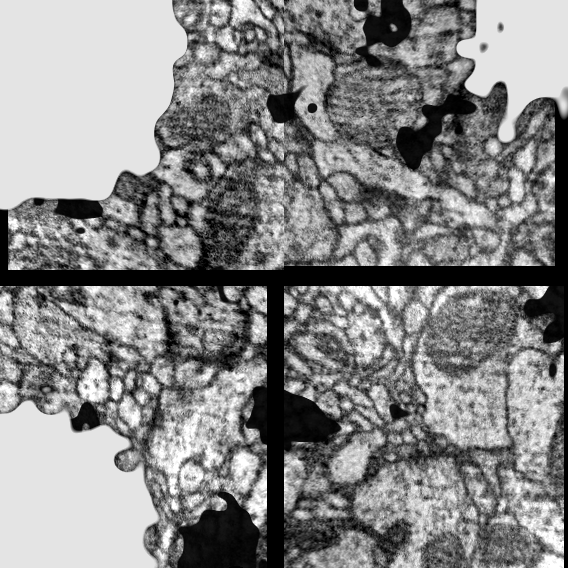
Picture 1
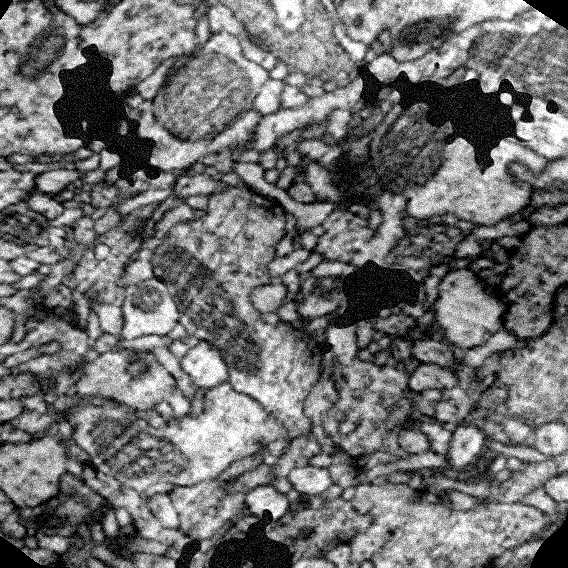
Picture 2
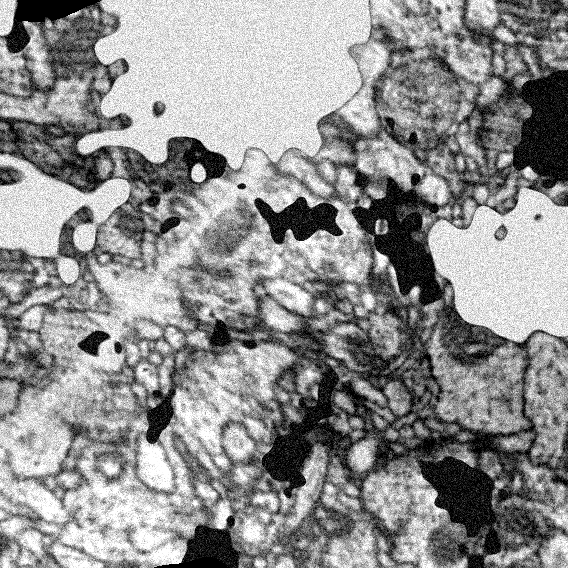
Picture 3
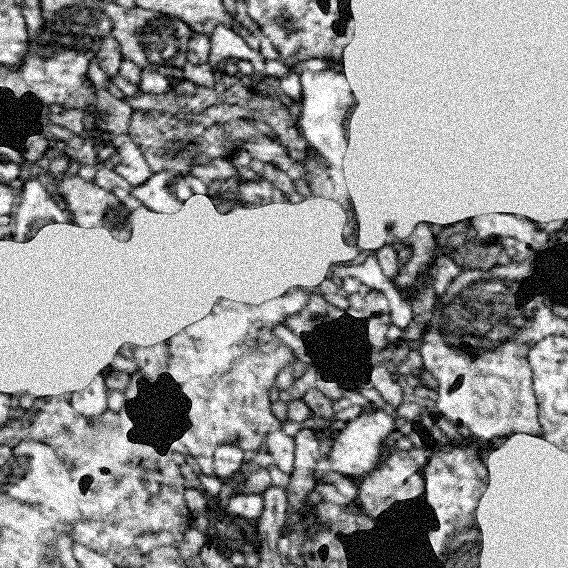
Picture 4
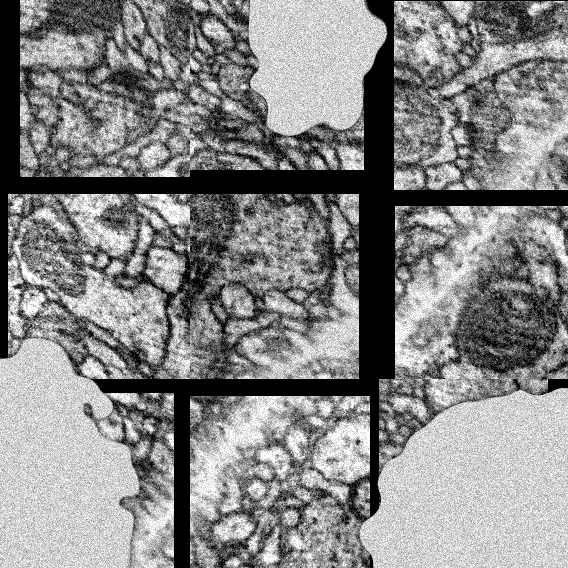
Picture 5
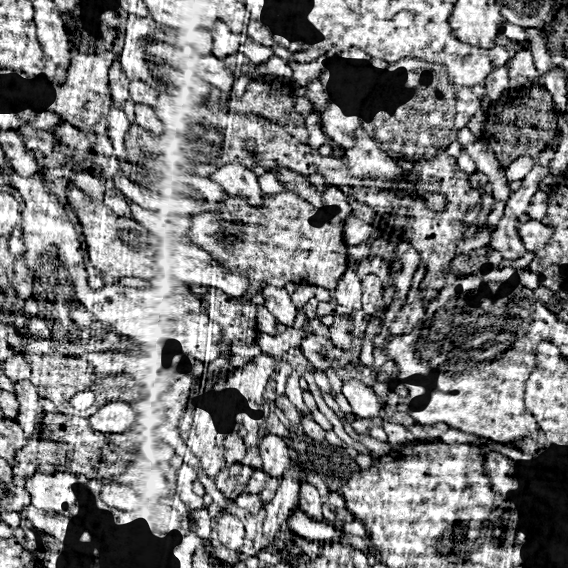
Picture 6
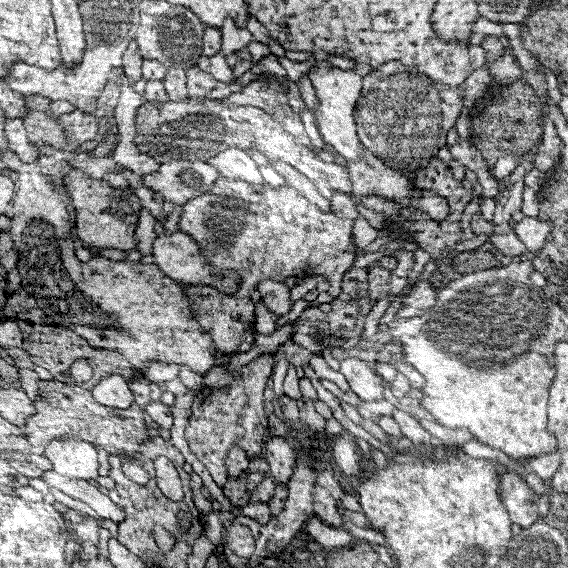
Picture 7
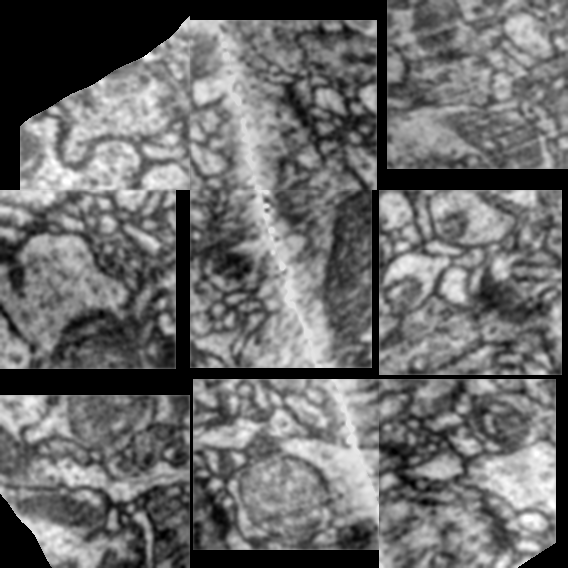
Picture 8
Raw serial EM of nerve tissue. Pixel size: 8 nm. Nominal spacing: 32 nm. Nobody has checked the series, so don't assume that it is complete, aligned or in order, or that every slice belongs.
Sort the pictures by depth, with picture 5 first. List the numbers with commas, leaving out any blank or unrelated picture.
5, 2, 8, 4, 1, 3, 7, 6

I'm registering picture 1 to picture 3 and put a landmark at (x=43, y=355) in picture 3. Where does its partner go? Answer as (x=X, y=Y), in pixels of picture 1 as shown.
(x=28, y=358)

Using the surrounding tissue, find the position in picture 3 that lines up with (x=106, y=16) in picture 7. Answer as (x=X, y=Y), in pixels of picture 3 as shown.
(x=76, y=46)

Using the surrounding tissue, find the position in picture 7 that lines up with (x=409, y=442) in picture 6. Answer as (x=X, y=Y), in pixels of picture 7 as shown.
(x=426, y=443)

